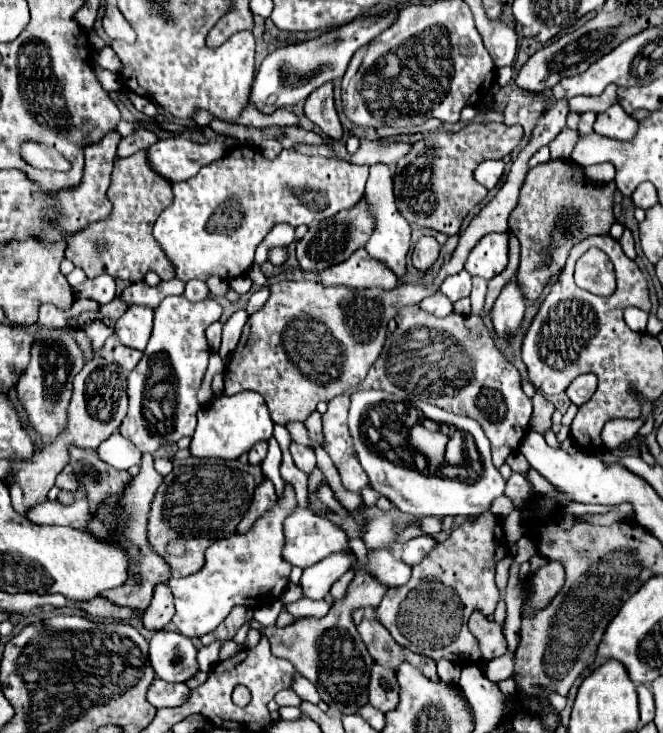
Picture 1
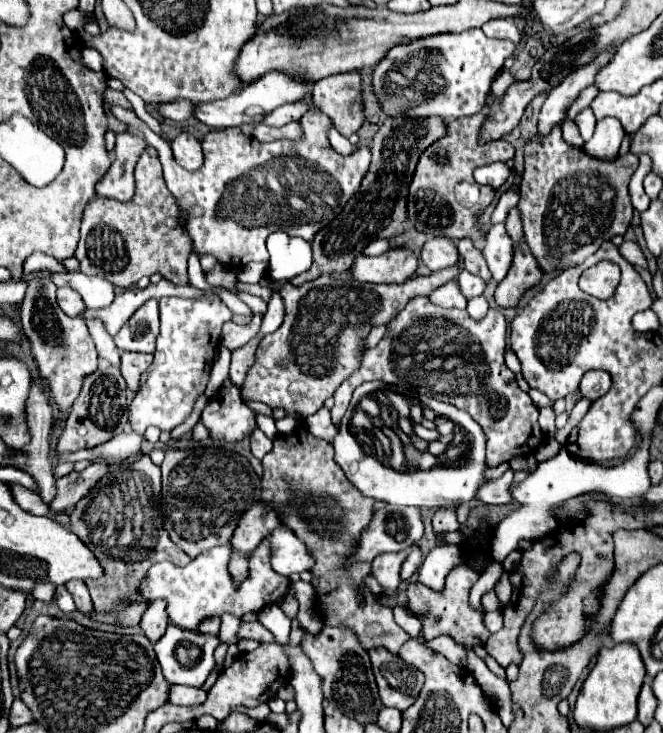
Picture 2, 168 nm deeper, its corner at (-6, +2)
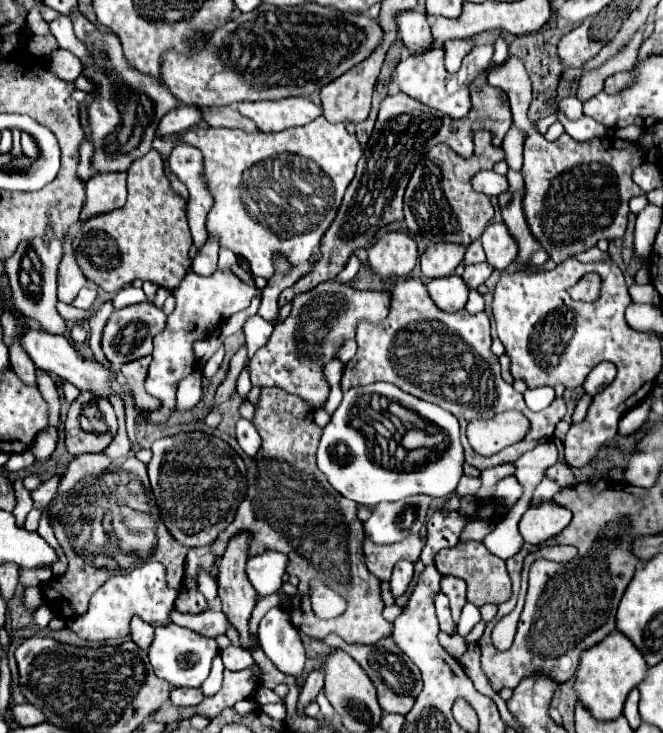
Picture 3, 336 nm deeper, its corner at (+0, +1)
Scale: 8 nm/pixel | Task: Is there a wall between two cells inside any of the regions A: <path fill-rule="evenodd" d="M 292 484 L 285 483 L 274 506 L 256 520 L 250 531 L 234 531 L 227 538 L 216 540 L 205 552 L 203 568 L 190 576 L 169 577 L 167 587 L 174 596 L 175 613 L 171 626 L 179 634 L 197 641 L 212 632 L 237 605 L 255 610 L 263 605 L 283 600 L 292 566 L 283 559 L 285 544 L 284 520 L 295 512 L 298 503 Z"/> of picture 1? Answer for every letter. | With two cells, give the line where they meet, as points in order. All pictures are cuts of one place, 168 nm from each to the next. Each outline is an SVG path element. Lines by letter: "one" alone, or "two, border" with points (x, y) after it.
A: one

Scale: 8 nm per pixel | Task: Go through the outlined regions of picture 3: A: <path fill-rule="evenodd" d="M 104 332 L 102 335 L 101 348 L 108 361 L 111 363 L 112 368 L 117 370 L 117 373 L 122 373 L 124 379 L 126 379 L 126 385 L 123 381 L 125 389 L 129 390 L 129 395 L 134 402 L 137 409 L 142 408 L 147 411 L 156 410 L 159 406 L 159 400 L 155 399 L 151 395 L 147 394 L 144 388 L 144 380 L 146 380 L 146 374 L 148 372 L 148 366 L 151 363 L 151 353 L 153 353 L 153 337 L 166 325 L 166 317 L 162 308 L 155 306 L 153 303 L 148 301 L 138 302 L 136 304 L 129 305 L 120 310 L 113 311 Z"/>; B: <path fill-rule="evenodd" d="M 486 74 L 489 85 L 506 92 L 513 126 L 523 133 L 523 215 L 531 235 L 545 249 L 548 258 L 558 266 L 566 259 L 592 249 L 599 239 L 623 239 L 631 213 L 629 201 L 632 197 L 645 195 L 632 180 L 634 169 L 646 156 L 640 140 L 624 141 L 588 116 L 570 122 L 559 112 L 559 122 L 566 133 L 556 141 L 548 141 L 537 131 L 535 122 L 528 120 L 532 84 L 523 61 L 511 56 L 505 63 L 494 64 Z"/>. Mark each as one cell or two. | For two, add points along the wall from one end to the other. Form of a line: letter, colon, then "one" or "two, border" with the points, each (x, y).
A: two, border (150, 356), (139, 356), (122, 363), (116, 369)
B: two, border (610, 132), (600, 138), (593, 138), (589, 142), (579, 142), (566, 133)

